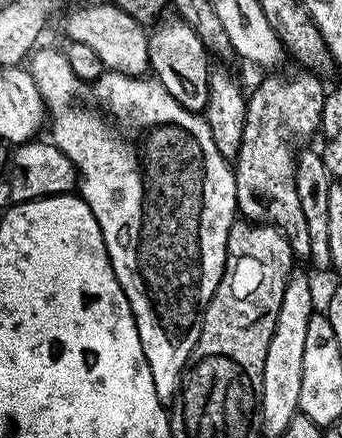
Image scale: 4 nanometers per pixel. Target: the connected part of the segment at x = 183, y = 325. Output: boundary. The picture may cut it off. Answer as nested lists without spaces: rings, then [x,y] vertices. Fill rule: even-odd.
[[[43,50],[39,55],[32,57],[29,62],[29,69],[32,74],[33,80],[36,82],[36,88],[40,90],[40,95],[43,98],[43,102],[46,106],[46,117],[49,119],[49,128],[51,124],[51,134],[49,134],[50,141],[55,143],[55,146],[67,159],[75,165],[78,177],[81,181],[78,183],[77,190],[81,195],[83,201],[89,204],[89,208],[93,212],[93,216],[97,220],[97,224],[101,228],[101,236],[105,240],[105,248],[109,252],[109,260],[113,264],[113,272],[117,276],[117,280],[121,284],[121,288],[125,292],[125,296],[129,300],[129,308],[131,309],[131,315],[133,320],[137,324],[137,332],[141,336],[141,348],[145,352],[145,360],[149,364],[149,372],[153,372],[153,388],[157,388],[157,396],[165,404],[170,403],[172,399],[176,397],[179,381],[183,379],[183,369],[187,366],[189,356],[193,352],[193,348],[197,344],[197,340],[201,336],[201,324],[203,323],[203,307],[209,304],[209,300],[213,296],[213,292],[217,292],[217,284],[221,280],[223,275],[223,269],[227,263],[227,241],[229,241],[229,232],[231,231],[231,225],[237,220],[237,207],[235,204],[235,172],[232,163],[221,156],[221,152],[217,152],[217,144],[213,144],[213,132],[209,132],[209,124],[206,117],[190,114],[185,108],[181,108],[181,104],[177,104],[177,100],[173,100],[173,96],[169,96],[169,92],[165,92],[165,88],[161,83],[152,80],[150,77],[142,78],[129,78],[124,74],[112,74],[105,72],[98,78],[97,81],[90,84],[80,84],[79,77],[73,72],[73,68],[69,64],[66,53],[60,52],[59,54],[55,50]]]

